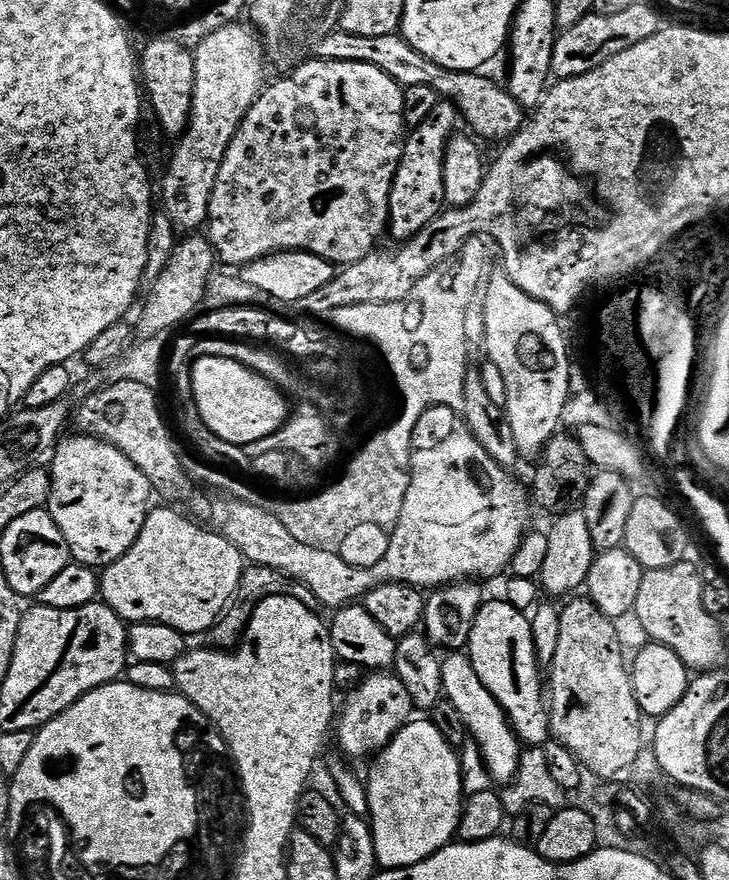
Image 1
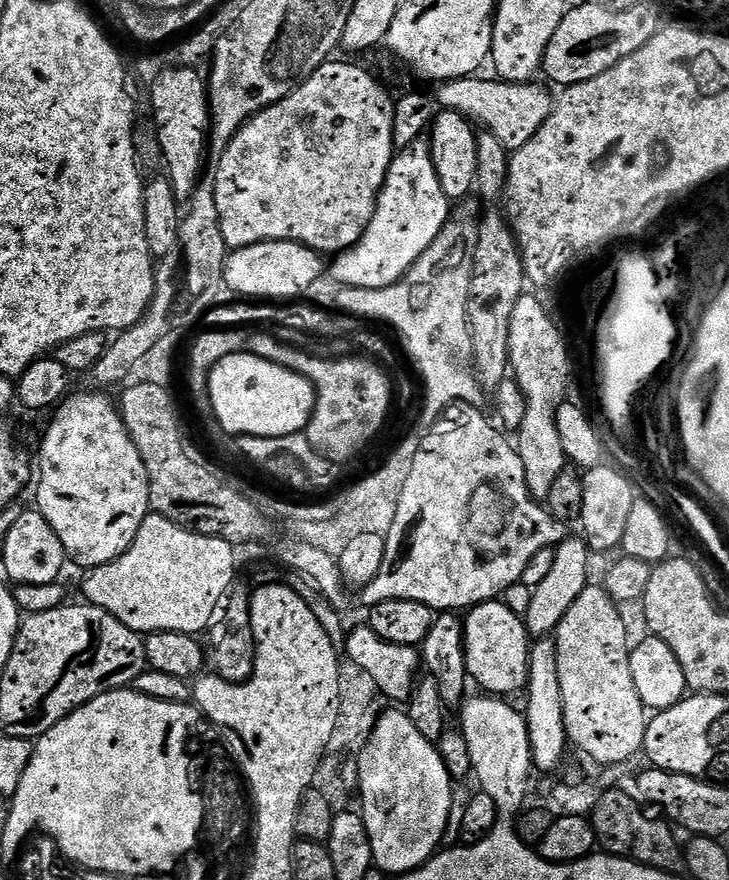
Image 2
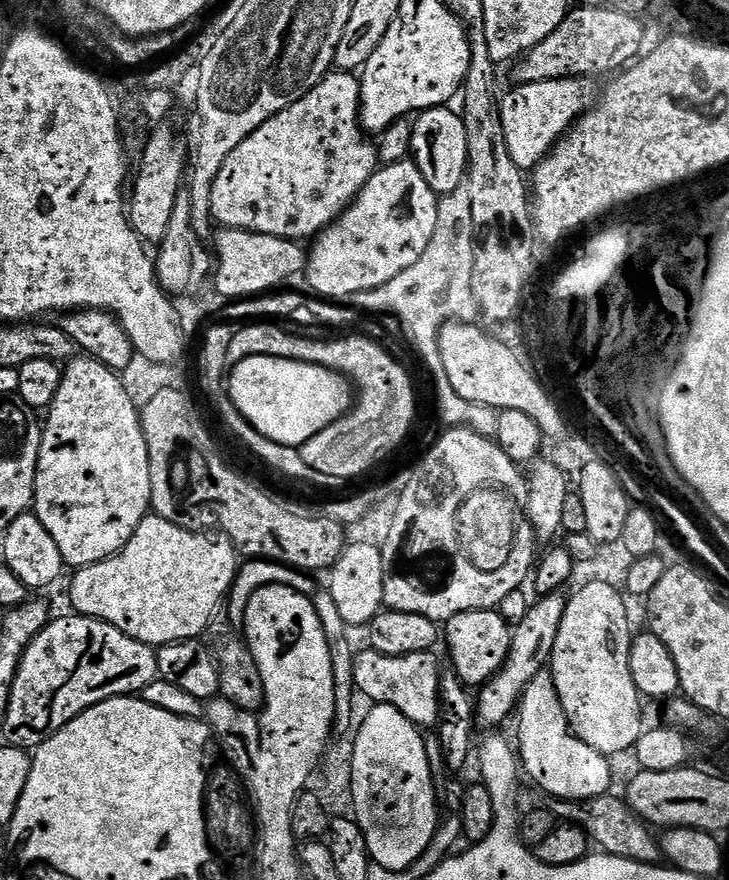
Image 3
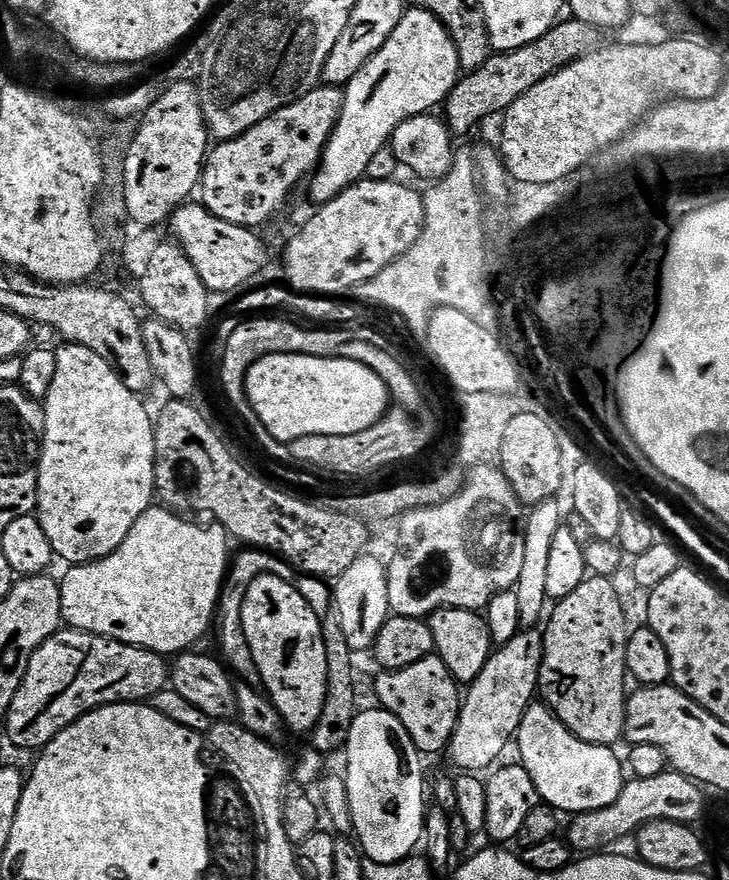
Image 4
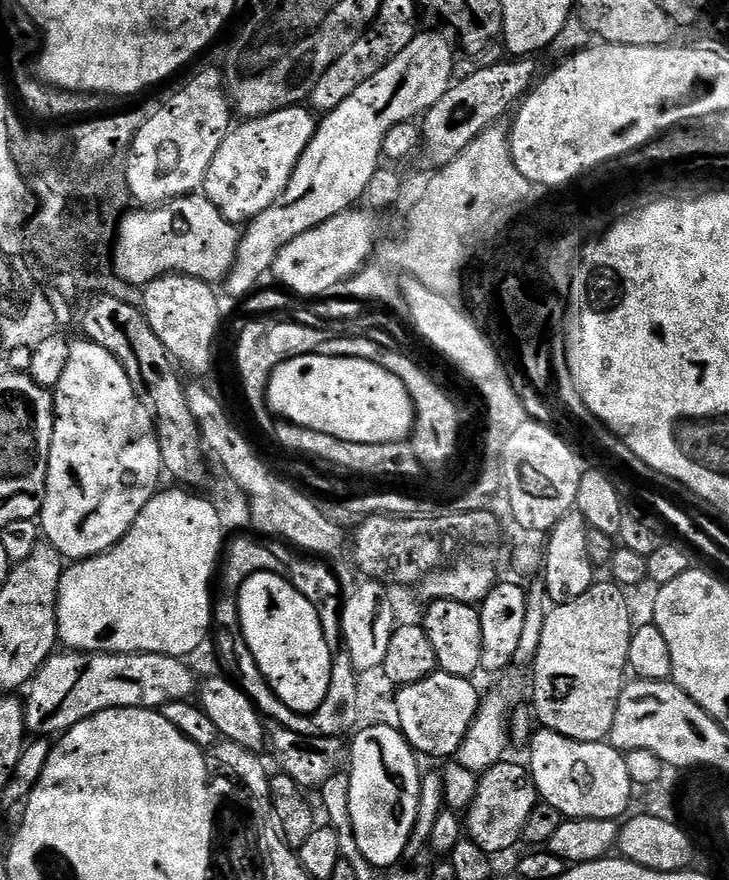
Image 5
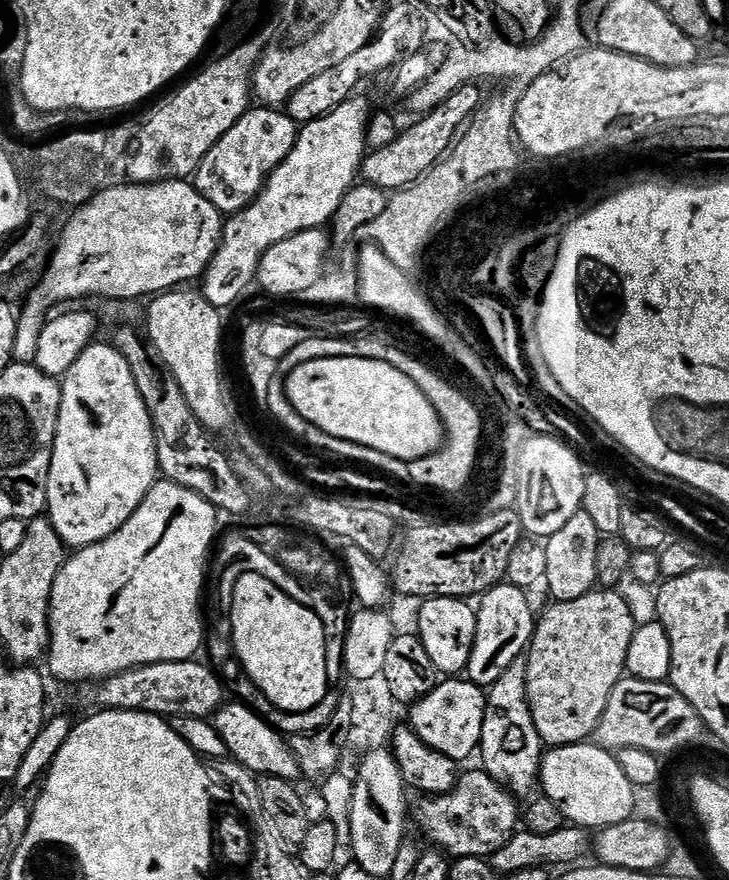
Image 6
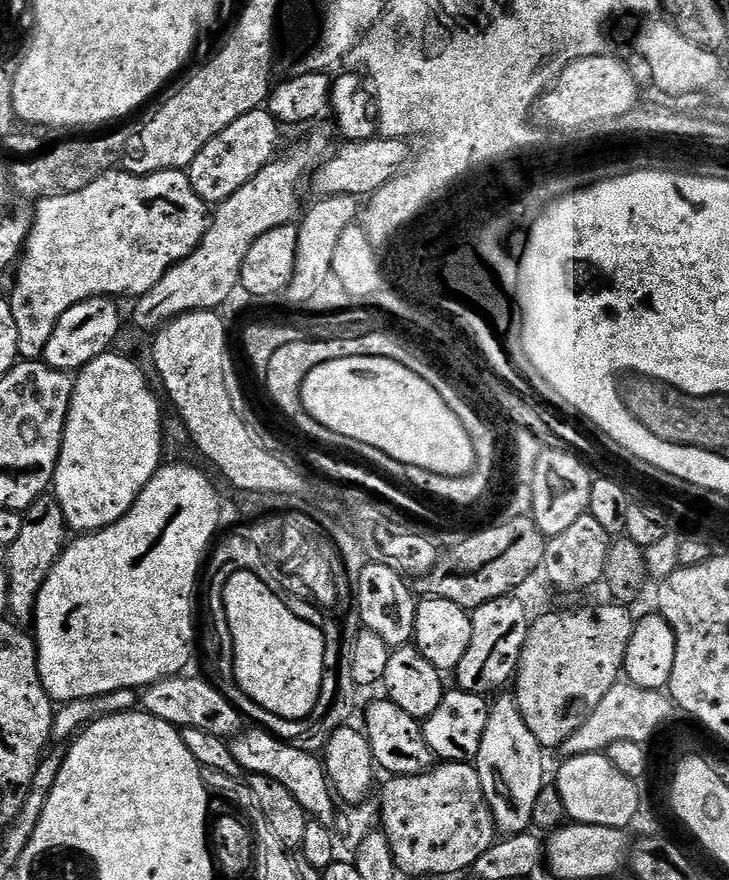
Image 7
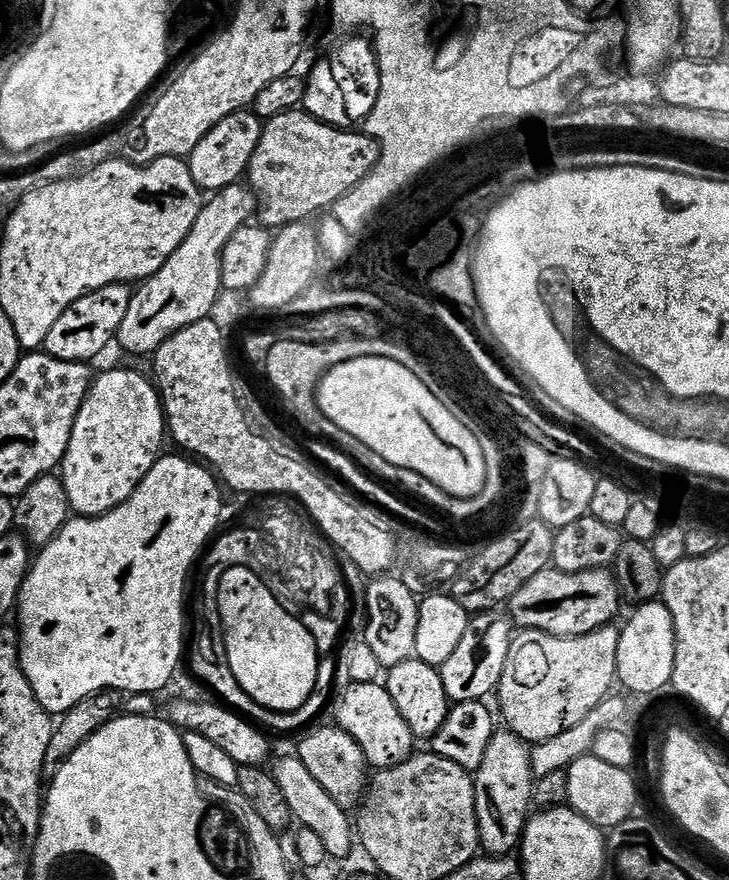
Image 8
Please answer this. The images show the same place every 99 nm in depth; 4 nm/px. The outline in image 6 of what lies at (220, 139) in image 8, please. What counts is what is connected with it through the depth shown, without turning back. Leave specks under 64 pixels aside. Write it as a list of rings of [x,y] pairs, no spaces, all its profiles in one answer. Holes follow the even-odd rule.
[[[252,106],[244,117],[209,150],[198,166],[194,183],[198,194],[206,198],[221,214],[241,212],[264,188],[268,175],[283,162],[296,145],[298,126],[287,111],[272,106]]]

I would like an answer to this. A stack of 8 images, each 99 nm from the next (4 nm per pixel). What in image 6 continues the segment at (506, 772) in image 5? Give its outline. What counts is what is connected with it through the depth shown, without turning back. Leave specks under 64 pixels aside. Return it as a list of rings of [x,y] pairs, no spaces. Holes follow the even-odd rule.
[[[483,770],[465,776],[463,773],[449,792],[421,800],[424,801],[417,808],[415,805],[414,820],[420,823],[428,844],[452,858],[491,858],[516,835],[522,820],[521,809],[516,809],[517,797]]]

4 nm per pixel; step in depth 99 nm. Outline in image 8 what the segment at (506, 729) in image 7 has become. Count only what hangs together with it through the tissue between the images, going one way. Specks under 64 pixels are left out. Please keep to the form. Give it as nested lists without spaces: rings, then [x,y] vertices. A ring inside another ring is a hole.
[[[499,729],[492,736],[482,766],[474,774],[474,779],[481,851],[490,856],[515,853],[524,835],[532,808],[532,786],[535,776],[532,772],[529,745],[508,729]]]

